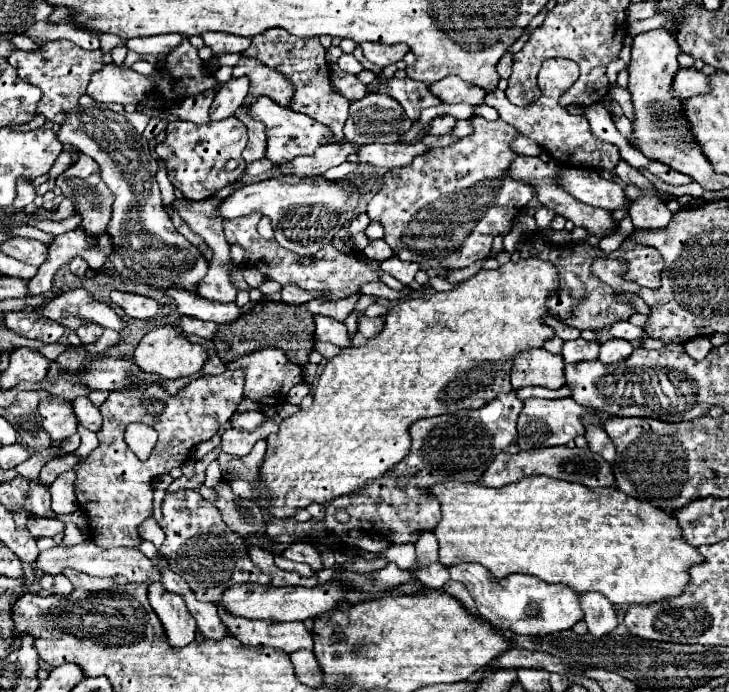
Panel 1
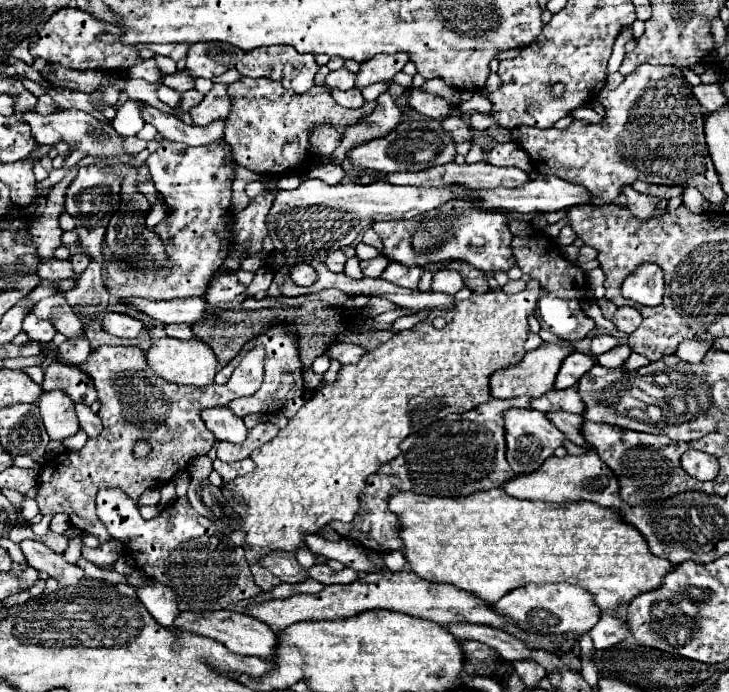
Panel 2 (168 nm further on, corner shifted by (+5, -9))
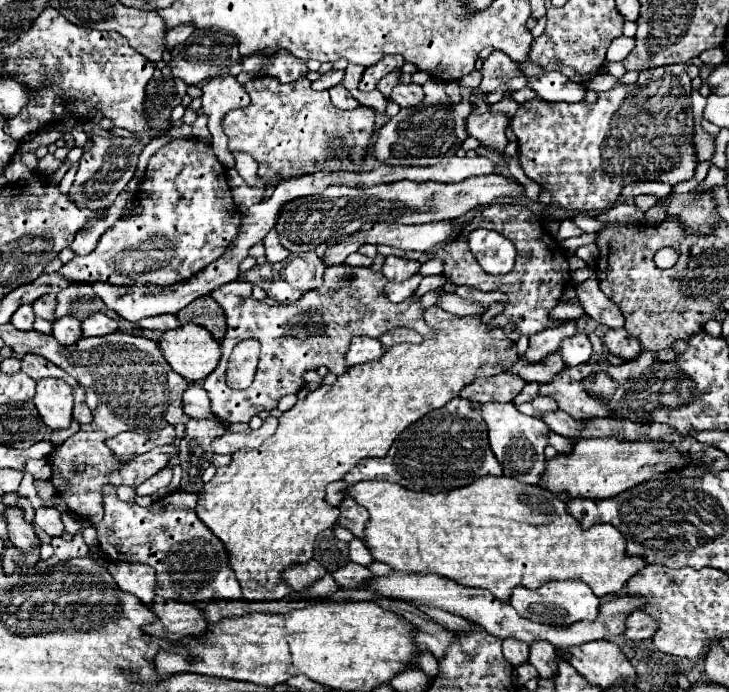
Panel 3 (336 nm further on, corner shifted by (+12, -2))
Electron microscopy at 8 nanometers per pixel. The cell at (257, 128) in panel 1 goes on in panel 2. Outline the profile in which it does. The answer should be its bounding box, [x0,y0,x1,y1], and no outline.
[223,78,365,176]

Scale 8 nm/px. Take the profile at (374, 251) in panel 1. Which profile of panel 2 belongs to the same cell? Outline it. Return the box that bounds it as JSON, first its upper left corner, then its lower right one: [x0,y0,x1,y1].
[359,256,389,278]

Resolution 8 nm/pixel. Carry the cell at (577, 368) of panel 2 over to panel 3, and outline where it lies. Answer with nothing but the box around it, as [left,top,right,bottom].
[512,351,566,383]

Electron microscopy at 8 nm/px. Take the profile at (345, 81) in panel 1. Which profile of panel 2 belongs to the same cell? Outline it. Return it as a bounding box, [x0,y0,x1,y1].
[331,88,365,108]

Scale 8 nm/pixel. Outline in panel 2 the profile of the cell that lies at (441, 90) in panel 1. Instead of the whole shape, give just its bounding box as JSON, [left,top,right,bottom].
[407,88,453,118]

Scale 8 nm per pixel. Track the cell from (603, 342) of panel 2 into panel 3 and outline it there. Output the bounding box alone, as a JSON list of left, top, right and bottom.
[560,333,592,367]

